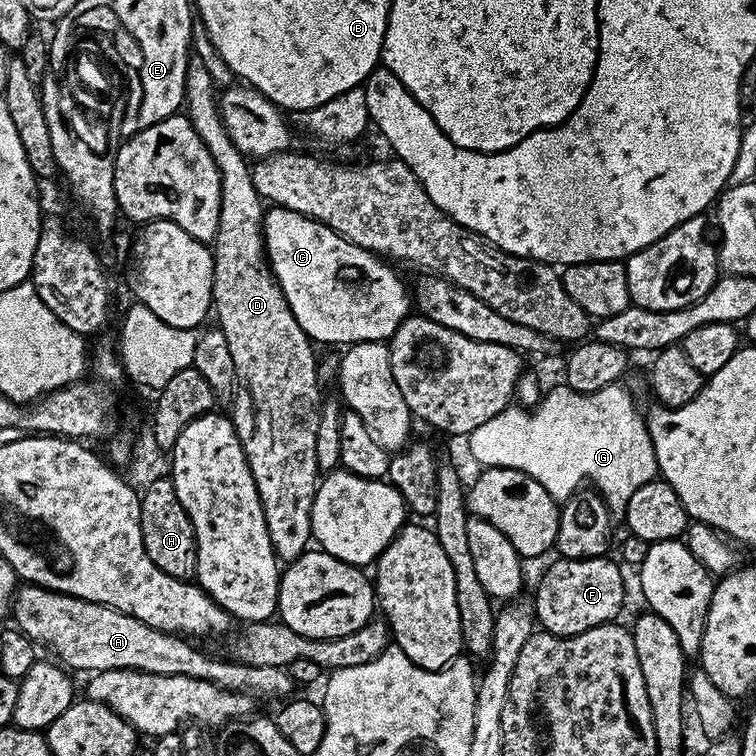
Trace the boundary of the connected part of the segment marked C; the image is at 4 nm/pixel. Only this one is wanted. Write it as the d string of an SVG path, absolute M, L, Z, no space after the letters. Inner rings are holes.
M269 207L264 213L262 231L266 237L266 252L270 257L274 275L284 289L284 297L288 300L294 318L298 318L298 326L302 326L309 340L317 345L340 344L339 346L371 340L391 341L392 335L410 312L409 293L408 296L404 293L404 284L396 277L391 263L385 262L377 253L351 244L333 228L319 224L316 220L289 208Z

